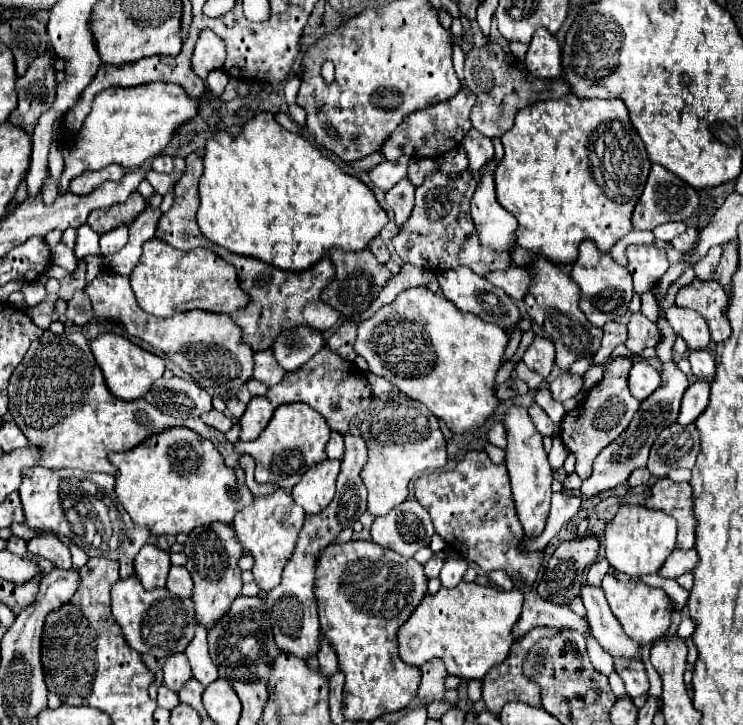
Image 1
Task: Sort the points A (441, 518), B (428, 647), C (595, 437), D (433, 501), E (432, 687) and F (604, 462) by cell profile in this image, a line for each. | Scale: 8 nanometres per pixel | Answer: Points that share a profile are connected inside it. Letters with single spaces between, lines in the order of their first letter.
A D
B
C
E
F

